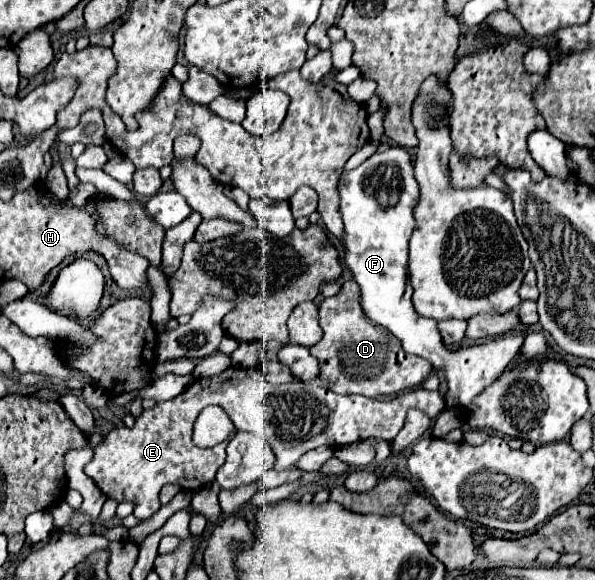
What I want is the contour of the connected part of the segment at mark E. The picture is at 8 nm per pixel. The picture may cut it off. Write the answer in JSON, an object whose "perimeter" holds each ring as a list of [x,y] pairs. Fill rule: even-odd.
{"perimeter":[[[229,367],[219,375],[193,381],[179,397],[145,409],[129,429],[129,437],[125,425],[113,427],[95,447],[95,457],[85,467],[85,473],[109,499],[115,499],[117,503],[129,501],[135,505],[135,517],[149,519],[157,511],[157,495],[163,485],[175,483],[181,489],[195,493],[211,483],[217,469],[225,463],[229,439],[209,448],[197,447],[191,441],[195,413],[207,405],[223,407],[237,431],[253,431],[265,439],[275,453],[275,471],[293,471],[297,469],[301,455],[321,445],[341,447],[369,437],[391,441],[403,429],[409,409],[419,409],[435,419],[441,413],[443,401],[437,391],[427,391],[423,387],[405,391],[389,401],[363,395],[347,397],[337,395],[315,381],[273,385],[259,367],[257,371]]]}

